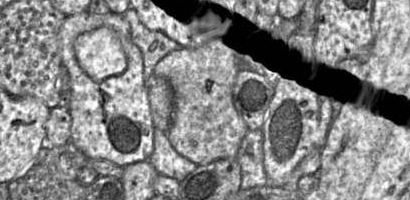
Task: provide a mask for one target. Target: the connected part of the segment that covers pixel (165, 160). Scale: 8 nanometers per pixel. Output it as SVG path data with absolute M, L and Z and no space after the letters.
M159 128L154 129L154 148L148 161L158 174L174 178L181 182L198 165L180 155L171 145L167 133Z

